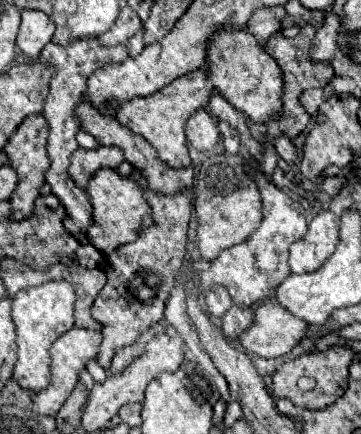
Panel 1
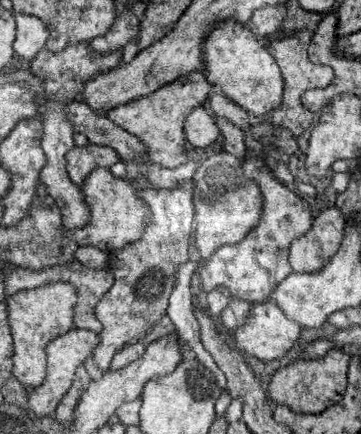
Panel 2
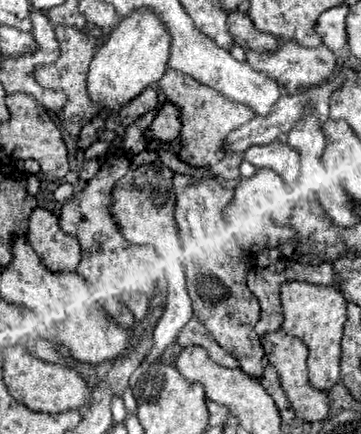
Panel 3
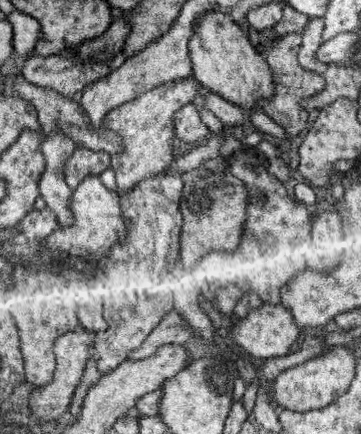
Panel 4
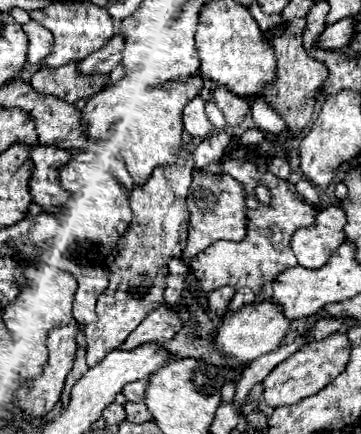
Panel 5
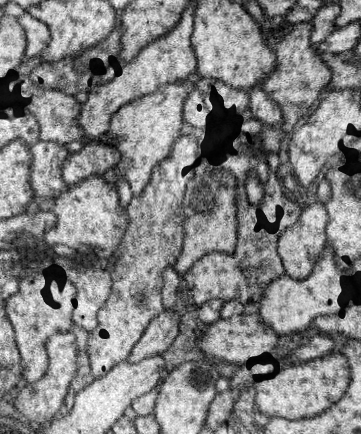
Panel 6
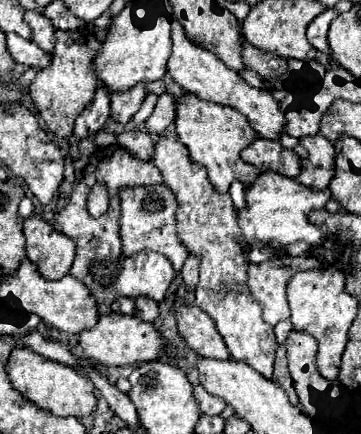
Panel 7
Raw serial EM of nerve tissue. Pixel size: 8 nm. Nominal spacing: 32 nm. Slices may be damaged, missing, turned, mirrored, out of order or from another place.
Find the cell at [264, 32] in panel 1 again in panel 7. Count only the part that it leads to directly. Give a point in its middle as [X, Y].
[88, 5]

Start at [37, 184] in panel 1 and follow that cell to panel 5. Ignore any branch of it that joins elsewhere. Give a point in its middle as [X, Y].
[8, 175]

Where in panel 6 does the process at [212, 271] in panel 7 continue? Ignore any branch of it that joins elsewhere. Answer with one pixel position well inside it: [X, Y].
[156, 230]

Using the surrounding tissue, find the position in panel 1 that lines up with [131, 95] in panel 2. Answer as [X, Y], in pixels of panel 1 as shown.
[135, 94]

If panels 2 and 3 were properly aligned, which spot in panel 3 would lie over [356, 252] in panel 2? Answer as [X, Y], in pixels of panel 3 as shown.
[13, 250]

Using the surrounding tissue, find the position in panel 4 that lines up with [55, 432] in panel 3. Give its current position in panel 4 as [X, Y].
[303, 428]

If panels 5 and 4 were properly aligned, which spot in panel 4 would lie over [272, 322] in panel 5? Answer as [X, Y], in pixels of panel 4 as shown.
[280, 328]

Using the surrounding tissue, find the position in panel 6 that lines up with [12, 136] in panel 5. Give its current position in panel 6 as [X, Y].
[14, 130]

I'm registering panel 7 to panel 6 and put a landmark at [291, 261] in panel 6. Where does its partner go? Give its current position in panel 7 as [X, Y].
[62, 264]

